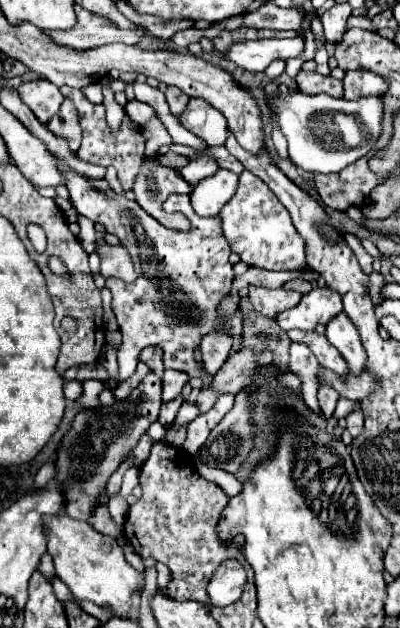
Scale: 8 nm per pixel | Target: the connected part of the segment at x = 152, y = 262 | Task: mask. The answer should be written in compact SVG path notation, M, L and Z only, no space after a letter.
M53 155L53 157L57 161L61 175L65 177L65 187L69 189L73 207L81 215L91 219L93 223L105 225L105 229L109 233L113 233L121 239L121 243L131 253L133 263L135 263L135 271L139 275L137 281L133 281L133 283L125 283L121 279L107 279L107 287L113 293L113 313L117 317L117 323L119 323L119 329L121 329L121 335L123 335L123 341L117 349L119 381L125 381L129 375L133 375L135 365L137 365L137 353L147 345L155 345L155 347L163 349L163 361L165 361L167 369L177 369L177 371L183 371L191 377L205 377L205 371L195 365L193 349L201 343L201 337L205 333L211 333L213 329L219 327L215 309L217 309L221 297L225 297L231 291L231 283L235 279L233 277L233 265L229 263L231 249L227 247L227 239L223 239L223 233L221 233L221 227L219 227L219 217L199 217L199 215L195 215L195 211L189 203L189 195L173 193L163 203L163 209L166 212L174 213L178 211L187 215L189 221L191 221L191 229L189 231L165 229L157 219L147 215L147 211L143 211L143 207L139 207L137 201L129 201L123 193L115 193L105 179L87 179L87 177L79 175L77 171L69 169L69 165L59 155Z

